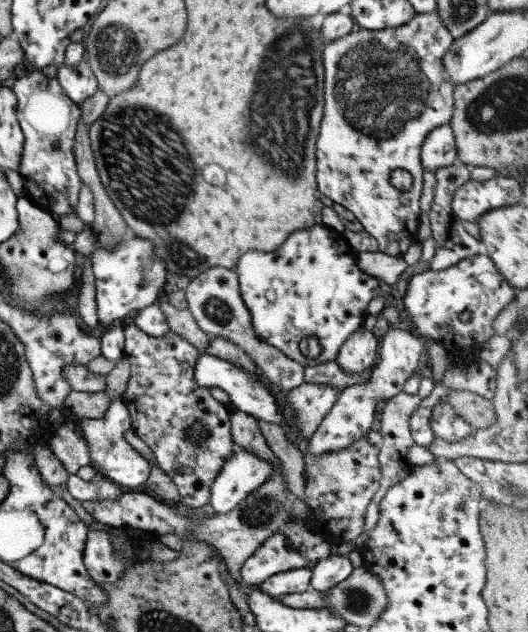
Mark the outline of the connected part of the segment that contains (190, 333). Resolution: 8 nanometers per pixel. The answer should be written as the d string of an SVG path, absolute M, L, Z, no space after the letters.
M156 300L154 304L162 311L170 331L181 336L186 342L189 342L194 348L197 348L200 354L205 352L209 337L205 332L199 329L194 317L187 308L174 308L168 300L166 302Z

